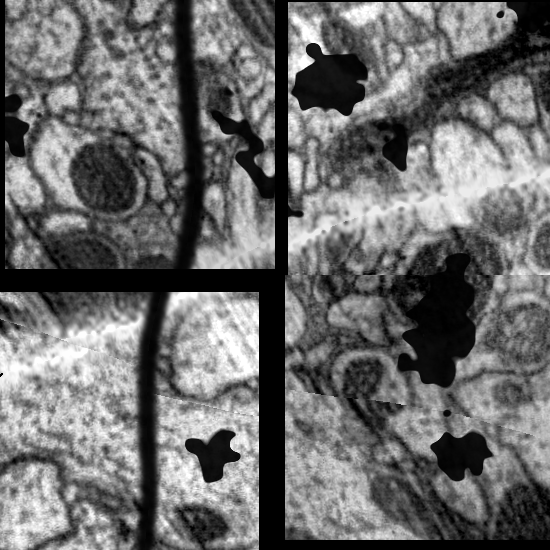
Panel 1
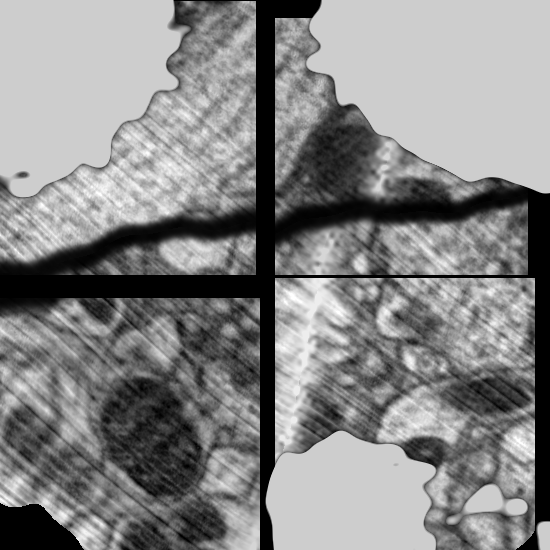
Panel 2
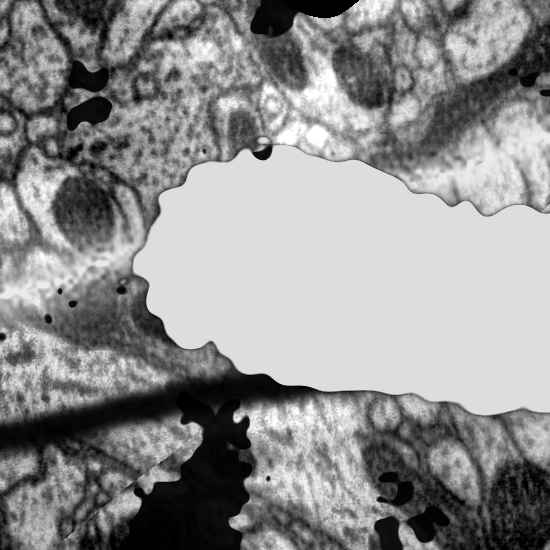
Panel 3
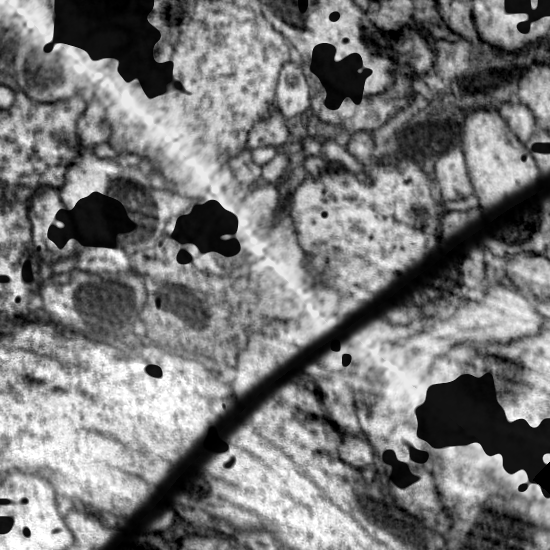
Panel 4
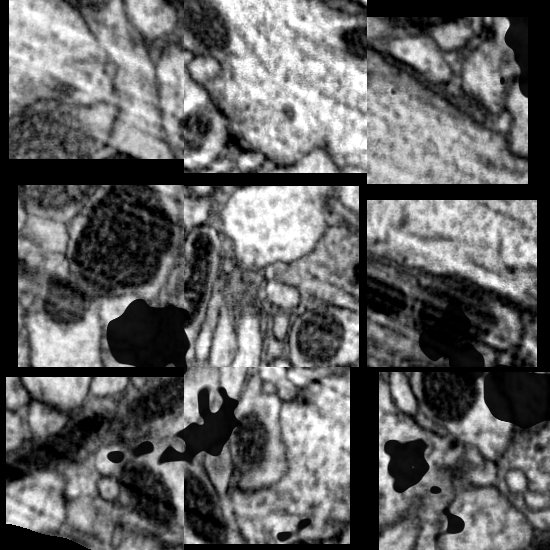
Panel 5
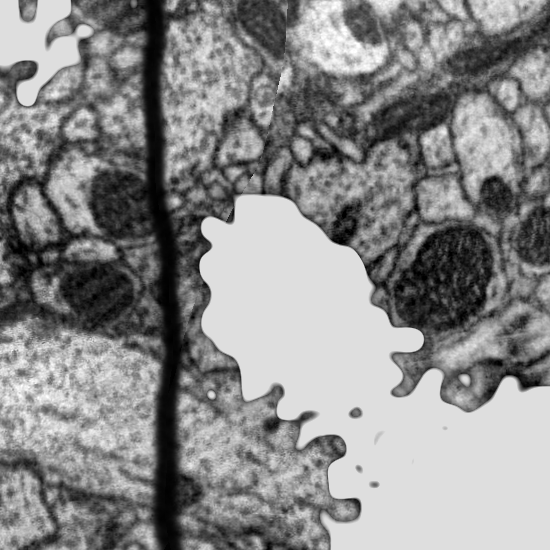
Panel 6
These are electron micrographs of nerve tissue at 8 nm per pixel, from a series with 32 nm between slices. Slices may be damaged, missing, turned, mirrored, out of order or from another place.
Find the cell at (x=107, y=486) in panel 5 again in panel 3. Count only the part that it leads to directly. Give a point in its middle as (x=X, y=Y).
(x=403, y=80)

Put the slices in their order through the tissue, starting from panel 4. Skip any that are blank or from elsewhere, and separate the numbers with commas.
4, 6, 2, 1, 3, 5

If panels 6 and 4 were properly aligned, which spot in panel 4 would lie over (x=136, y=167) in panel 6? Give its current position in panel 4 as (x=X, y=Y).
(x=136, y=168)

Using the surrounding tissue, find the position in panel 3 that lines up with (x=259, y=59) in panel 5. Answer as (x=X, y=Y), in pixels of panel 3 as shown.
(x=332, y=430)

